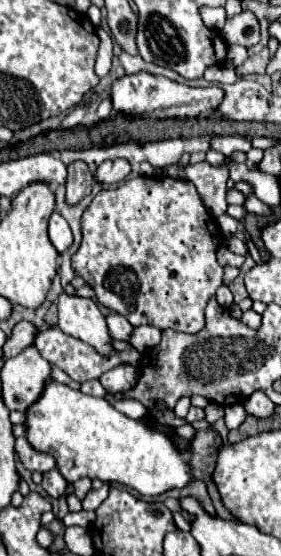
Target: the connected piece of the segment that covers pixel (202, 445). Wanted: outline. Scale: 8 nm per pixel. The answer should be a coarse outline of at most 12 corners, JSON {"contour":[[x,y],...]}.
{"contour":[[197,431],[191,439],[191,469],[205,481],[217,515],[233,519],[212,479],[219,435]]}

